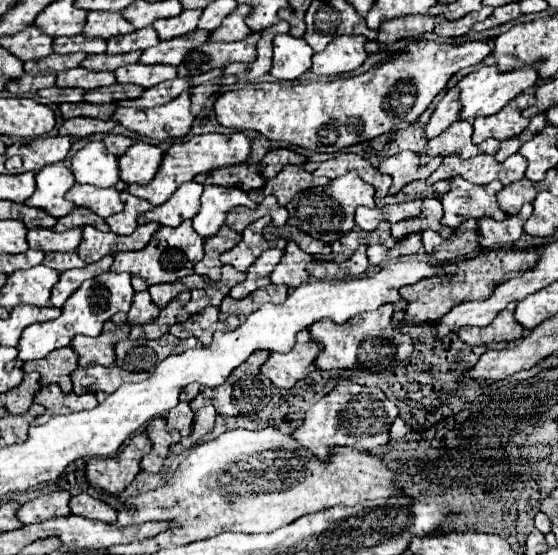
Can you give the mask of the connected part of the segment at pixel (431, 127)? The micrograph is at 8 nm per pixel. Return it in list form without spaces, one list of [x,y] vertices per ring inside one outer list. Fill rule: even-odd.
[[[458,87],[448,89],[448,93],[442,97],[442,101],[436,105],[430,121],[424,127],[426,139],[438,137],[450,123],[458,121]]]

